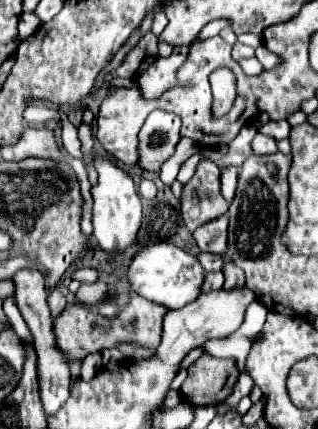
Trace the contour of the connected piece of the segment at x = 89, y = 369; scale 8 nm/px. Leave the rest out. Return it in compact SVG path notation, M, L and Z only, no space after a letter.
M99 353L89 354L82 360L80 378L87 382L90 381L101 366L102 355Z

